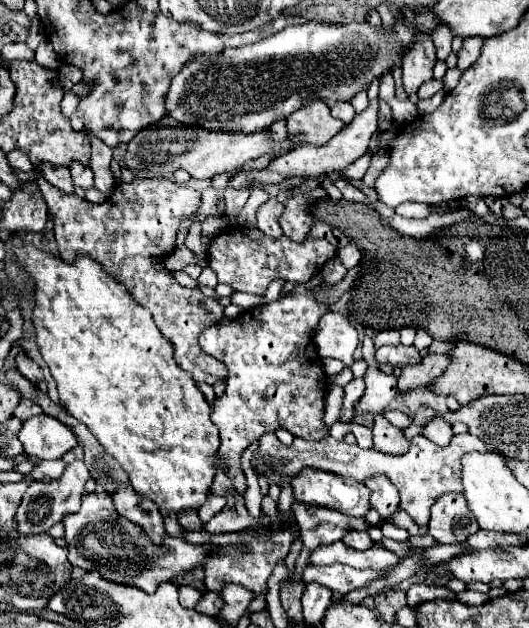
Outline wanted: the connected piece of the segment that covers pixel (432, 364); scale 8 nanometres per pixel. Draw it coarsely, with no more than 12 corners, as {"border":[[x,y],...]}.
{"border":[[427,355],[403,367],[399,389],[429,385],[443,373],[447,355]]}

